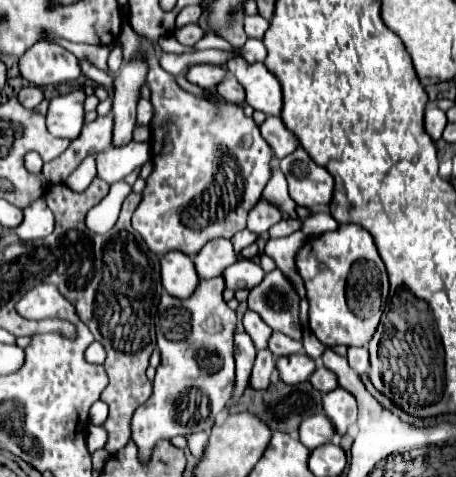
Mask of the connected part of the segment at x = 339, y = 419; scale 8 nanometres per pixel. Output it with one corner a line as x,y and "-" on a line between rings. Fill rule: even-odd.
335,388
323,396
323,410
335,424
339,436
357,420
357,400
345,388

